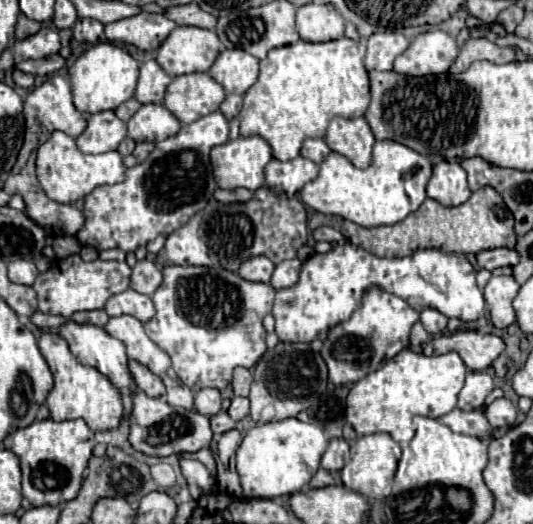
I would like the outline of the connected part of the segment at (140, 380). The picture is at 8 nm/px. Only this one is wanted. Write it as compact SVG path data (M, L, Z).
M130 361L130 373L136 381L136 385L148 395L148 397L160 397L166 393L166 387L158 375L154 375L148 367L140 365L138 361Z

